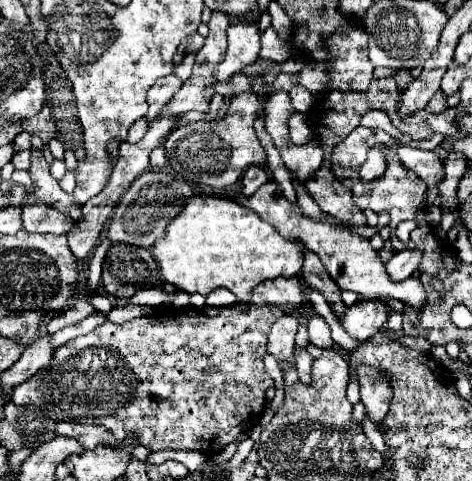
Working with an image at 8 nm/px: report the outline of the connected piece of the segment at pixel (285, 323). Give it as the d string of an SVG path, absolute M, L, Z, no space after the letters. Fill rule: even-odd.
M285 313L279 317L269 333L267 351L275 355L279 363L289 361L293 363L293 349L295 349L295 333L299 327L299 317L295 313Z

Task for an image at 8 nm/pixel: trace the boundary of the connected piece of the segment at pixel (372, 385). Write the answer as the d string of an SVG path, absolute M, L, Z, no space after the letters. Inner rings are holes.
M361 367L357 375L359 375L361 403L365 405L365 413L375 423L377 431L385 437L381 425L389 409L389 395L391 395L389 383L385 383L385 379L379 379L381 375L377 375L377 371L369 371L369 367Z

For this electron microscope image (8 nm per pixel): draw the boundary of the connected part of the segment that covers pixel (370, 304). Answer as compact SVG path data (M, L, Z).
M361 301L361 305L351 305L341 317L343 329L357 341L367 341L383 329L387 321L387 305L381 301Z

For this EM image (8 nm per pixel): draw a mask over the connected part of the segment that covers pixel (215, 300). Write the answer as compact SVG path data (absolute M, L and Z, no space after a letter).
M217 289L207 295L207 305L211 305L211 307L225 307L225 305L235 305L235 303L237 303L237 299L233 299L233 295L225 289Z

